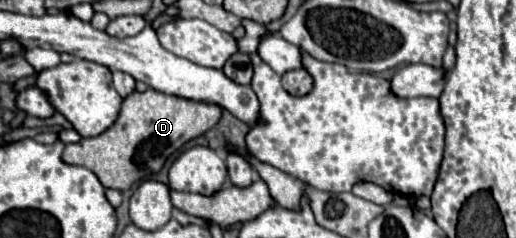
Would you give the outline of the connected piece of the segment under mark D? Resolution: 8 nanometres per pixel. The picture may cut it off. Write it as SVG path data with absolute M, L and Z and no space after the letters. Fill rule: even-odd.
M155 90L133 92L123 100L119 118L115 124L95 138L83 138L77 144L67 144L63 150L63 162L73 166L85 166L105 188L129 190L133 184L153 178L165 164L165 160L177 152L185 142L205 134L221 118L221 108L213 104L201 104Z

